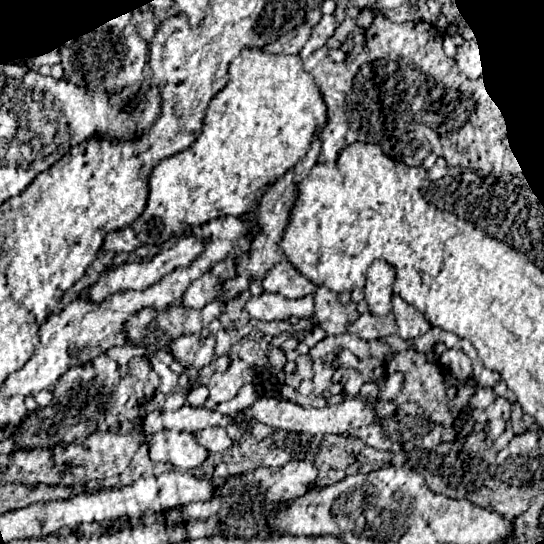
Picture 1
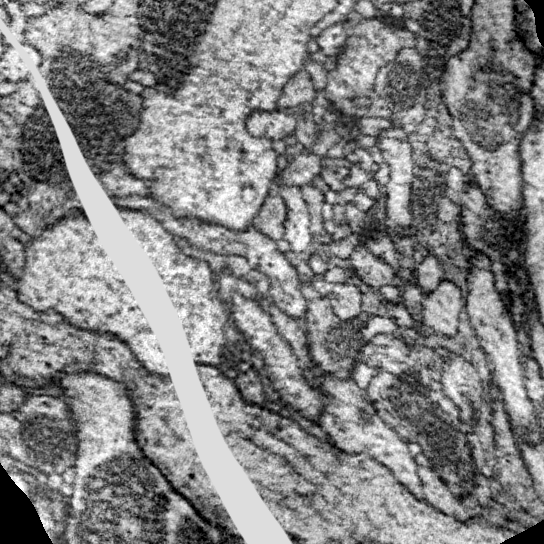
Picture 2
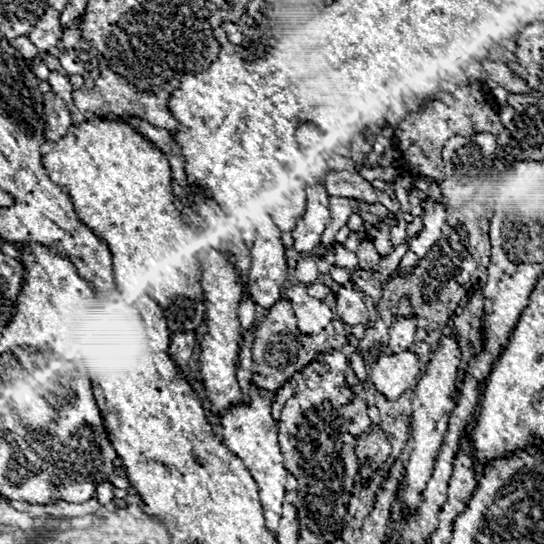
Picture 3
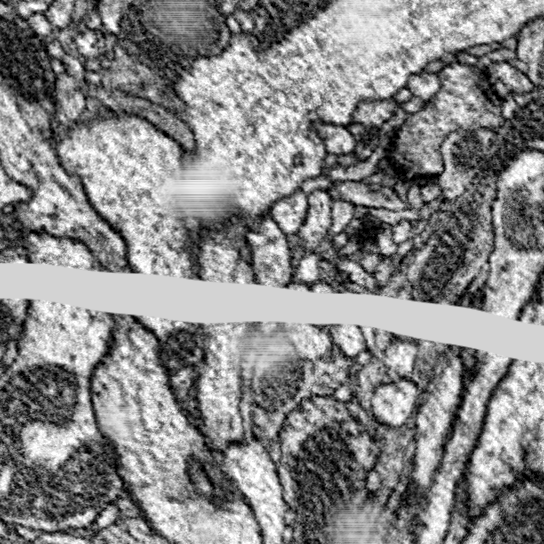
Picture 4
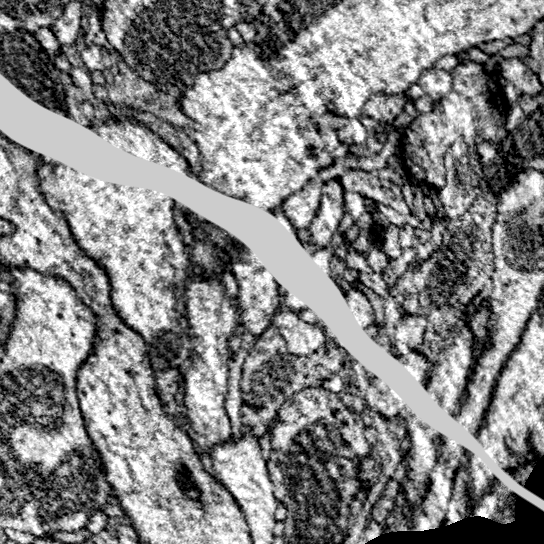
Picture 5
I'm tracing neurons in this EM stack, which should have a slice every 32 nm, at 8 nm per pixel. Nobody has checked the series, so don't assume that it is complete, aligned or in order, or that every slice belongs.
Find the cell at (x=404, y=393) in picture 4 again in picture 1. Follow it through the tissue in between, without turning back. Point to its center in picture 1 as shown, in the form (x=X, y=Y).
(x=180, y=450)

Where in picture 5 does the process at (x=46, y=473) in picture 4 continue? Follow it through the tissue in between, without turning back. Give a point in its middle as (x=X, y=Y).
(x=26, y=456)

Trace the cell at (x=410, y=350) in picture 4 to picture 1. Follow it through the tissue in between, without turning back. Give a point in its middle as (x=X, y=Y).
(x=215, y=440)

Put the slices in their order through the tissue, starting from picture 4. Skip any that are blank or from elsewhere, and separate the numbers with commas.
4, 5, 3, 2, 1

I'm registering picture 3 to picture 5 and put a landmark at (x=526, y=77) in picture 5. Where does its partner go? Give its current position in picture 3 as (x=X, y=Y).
(x=515, y=80)

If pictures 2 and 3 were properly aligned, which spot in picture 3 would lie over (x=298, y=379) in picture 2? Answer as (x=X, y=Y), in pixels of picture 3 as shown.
(x=226, y=363)

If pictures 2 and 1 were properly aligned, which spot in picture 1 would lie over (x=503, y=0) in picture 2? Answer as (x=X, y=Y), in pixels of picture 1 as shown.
(x=477, y=534)

